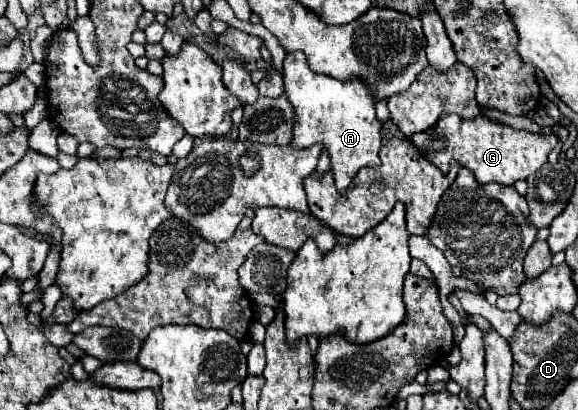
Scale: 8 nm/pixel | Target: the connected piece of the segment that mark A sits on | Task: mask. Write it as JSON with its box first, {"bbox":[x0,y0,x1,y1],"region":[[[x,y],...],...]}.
{"bbox":[284,52,382,194],"region":[[[292,52],[284,58],[284,94],[288,98],[288,102],[294,108],[294,128],[292,128],[292,142],[290,146],[294,148],[310,148],[314,144],[322,144],[324,150],[330,156],[332,162],[332,174],[334,174],[334,182],[340,194],[344,194],[352,182],[352,178],[356,176],[356,172],[362,166],[378,166],[380,164],[380,148],[382,148],[382,124],[376,118],[374,112],[374,98],[370,94],[370,90],[360,82],[360,80],[350,80],[350,82],[342,82],[324,74],[316,74],[310,70],[306,56],[302,52]]]}

